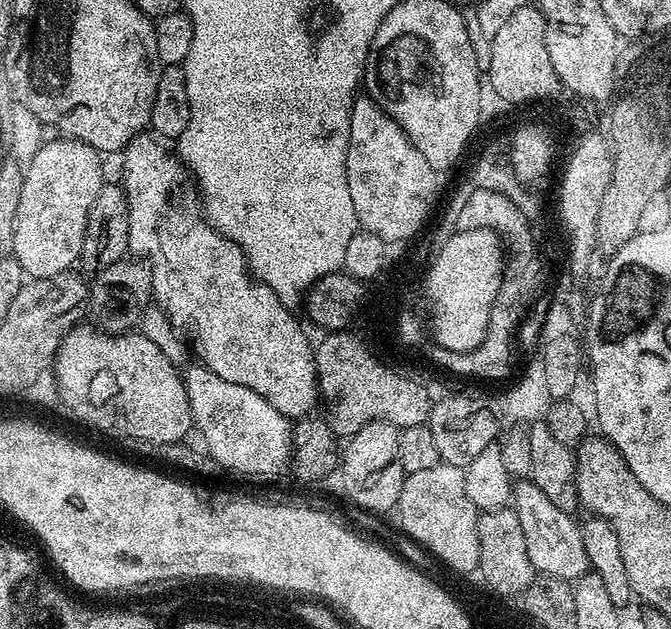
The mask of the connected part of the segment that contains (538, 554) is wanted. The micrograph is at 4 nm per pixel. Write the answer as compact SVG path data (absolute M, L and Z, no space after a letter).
M521 479L513 487L511 507L518 514L518 522L522 522L522 534L526 534L526 550L537 573L576 582L589 571L586 550L582 550L579 523L575 519L572 521L573 517L569 513L558 510L558 506L554 506L554 502L550 502L550 498L546 498L546 494L542 494L542 490L538 490L531 479Z

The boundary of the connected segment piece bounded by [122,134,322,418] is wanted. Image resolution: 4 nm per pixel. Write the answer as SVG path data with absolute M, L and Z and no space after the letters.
M141 134L135 136L122 152L122 183L128 196L130 214L128 247L132 250L137 248L148 255L154 300L161 304L157 305L172 327L190 341L191 351L193 348L200 355L197 356L199 363L218 374L218 378L226 378L226 382L234 382L254 390L254 394L262 394L262 398L266 398L266 402L270 402L270 406L274 406L274 410L283 416L307 417L311 413L308 411L318 404L322 396L320 383L316 380L313 341L308 341L303 326L288 313L291 312L289 305L280 300L278 294L274 294L269 284L260 283L252 275L243 250L211 224L198 218L198 196L185 165L175 151L167 152L163 143L160 145L155 142L160 143L151 135Z

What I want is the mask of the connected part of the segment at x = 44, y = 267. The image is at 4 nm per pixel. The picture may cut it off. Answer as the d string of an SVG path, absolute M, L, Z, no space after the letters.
M71 138L49 139L34 154L34 158L24 168L22 194L18 198L18 214L14 222L14 246L12 255L22 266L25 277L33 280L50 278L54 274L62 274L73 267L75 260L81 259L80 251L84 245L86 222L90 214L90 206L94 206L94 198L98 198L98 190L103 181L101 168L102 156L80 140Z

